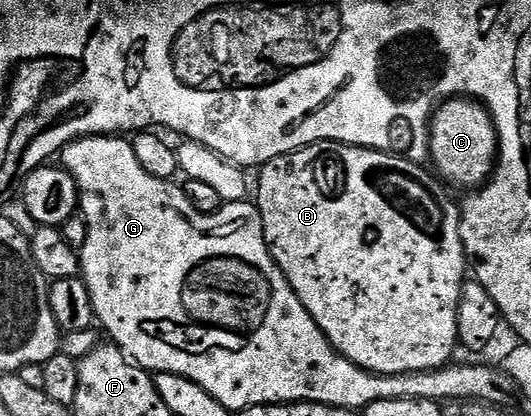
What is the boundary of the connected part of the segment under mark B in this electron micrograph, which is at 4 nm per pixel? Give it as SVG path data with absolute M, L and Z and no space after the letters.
M355 145L328 147L316 152L301 149L293 157L279 157L277 161L263 166L259 173L260 182L257 185L255 182L254 185L254 204L262 215L264 238L272 258L276 260L277 267L284 273L284 278L288 280L306 311L316 320L328 342L342 356L358 368L365 369L367 373L379 373L381 377L433 373L436 369L445 368L455 358L452 356L458 350L458 303L466 280L464 268L469 268L470 261L464 252L460 234L461 206L457 202L455 205L444 194L445 186L432 173L433 178L424 167L403 156L379 153L372 149L357 149Z

